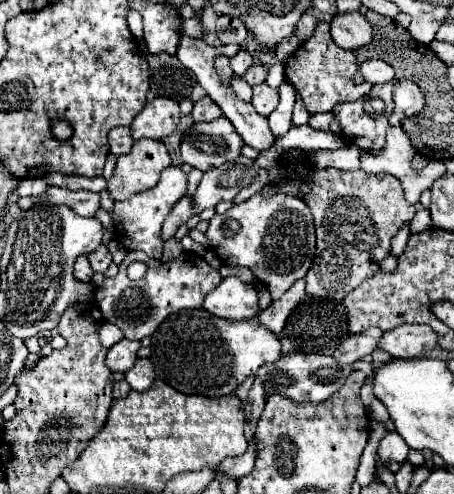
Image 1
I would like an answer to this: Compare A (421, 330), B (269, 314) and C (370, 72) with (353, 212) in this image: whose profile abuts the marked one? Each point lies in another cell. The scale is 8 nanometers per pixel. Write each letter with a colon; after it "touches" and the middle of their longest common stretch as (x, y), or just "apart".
A: apart
B: touches (305, 286)
C: apart

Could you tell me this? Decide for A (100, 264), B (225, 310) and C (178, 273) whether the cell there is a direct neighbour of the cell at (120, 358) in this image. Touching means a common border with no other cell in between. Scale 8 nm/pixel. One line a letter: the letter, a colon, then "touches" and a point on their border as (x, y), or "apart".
A: apart
B: apart
C: touches (131, 339)

